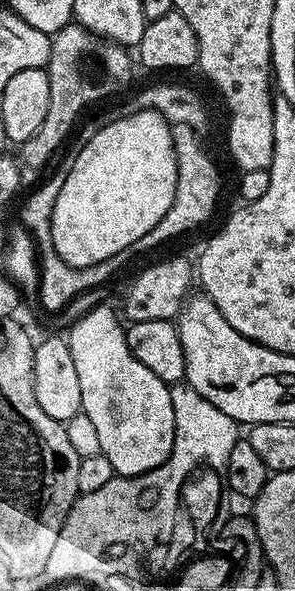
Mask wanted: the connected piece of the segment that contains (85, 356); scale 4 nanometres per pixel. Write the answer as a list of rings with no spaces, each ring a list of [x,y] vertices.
[[[100,305],[94,310],[88,312],[68,330],[68,341],[70,351],[72,352],[72,361],[76,364],[76,376],[80,379],[80,400],[82,401],[81,413],[88,416],[88,420],[92,420],[92,424],[96,428],[96,437],[100,439],[101,454],[106,457],[108,464],[112,464],[115,475],[123,478],[134,478],[137,474],[147,474],[156,468],[160,468],[168,460],[168,456],[172,452],[172,444],[174,443],[174,409],[172,408],[172,396],[170,395],[171,383],[160,380],[160,376],[156,376],[156,372],[152,372],[145,364],[140,364],[140,360],[136,360],[136,356],[132,356],[132,348],[128,348],[128,340],[123,323],[118,323],[118,318],[109,310],[109,305]]]

